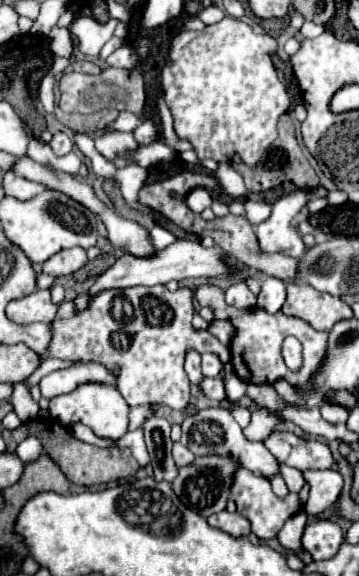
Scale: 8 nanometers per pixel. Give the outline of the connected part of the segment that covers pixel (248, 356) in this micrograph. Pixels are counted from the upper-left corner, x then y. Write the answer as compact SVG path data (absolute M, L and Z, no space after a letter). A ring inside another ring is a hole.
M199 286L195 290L195 300L201 306L211 306L215 312L215 318L229 318L235 326L235 338L231 342L231 360L235 366L237 376L243 382L253 382L253 384L273 384L277 378L287 378L289 384L297 386L297 384L305 384L307 378L315 372L315 368L323 362L325 352L327 352L327 332L319 332L315 328L311 328L307 322L303 322L301 318L293 318L293 316L285 316L283 312L277 314L267 314L261 308L251 308L251 310L237 310L229 304L225 304L223 298L223 290L217 286ZM285 336L297 336L303 344L303 366L299 372L291 372L281 356L281 344Z

